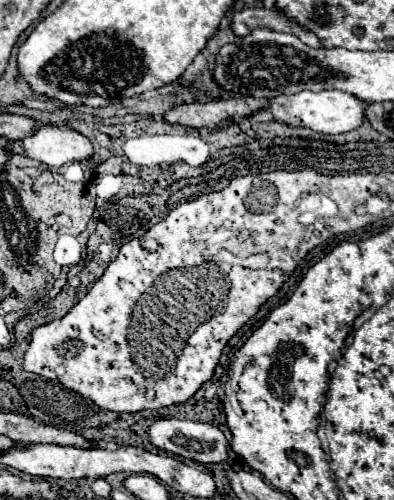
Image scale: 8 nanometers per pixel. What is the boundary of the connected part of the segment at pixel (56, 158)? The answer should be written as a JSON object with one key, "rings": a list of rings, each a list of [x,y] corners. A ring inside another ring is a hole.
{"rings":[[[46,124],[32,136],[20,140],[28,158],[44,162],[50,168],[60,168],[66,162],[88,162],[94,156],[92,142],[80,132]]]}

